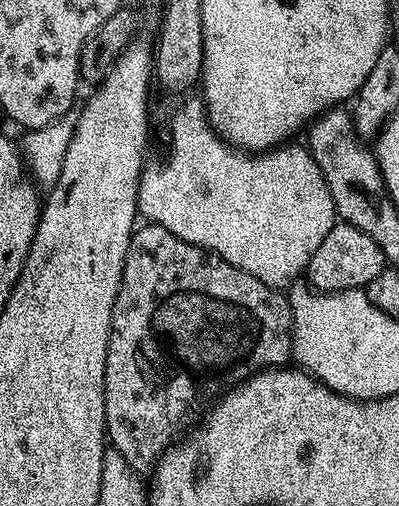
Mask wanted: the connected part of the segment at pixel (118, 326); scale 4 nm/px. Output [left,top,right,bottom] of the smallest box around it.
[104,223,291,474]

